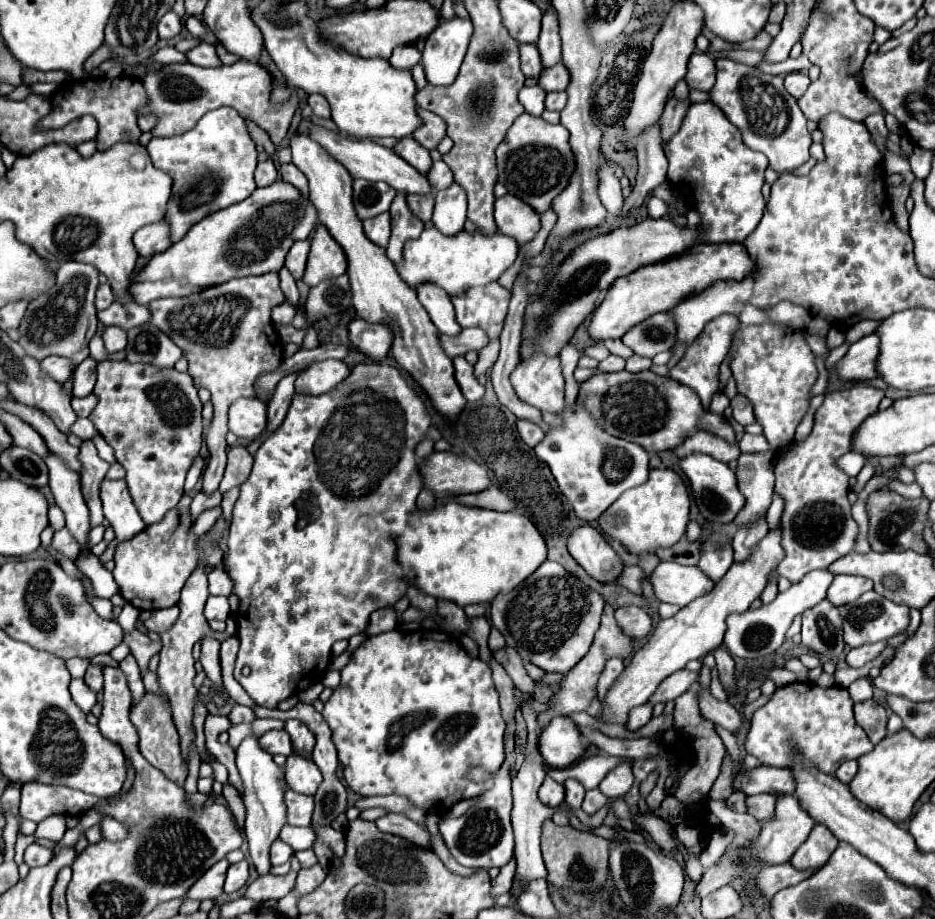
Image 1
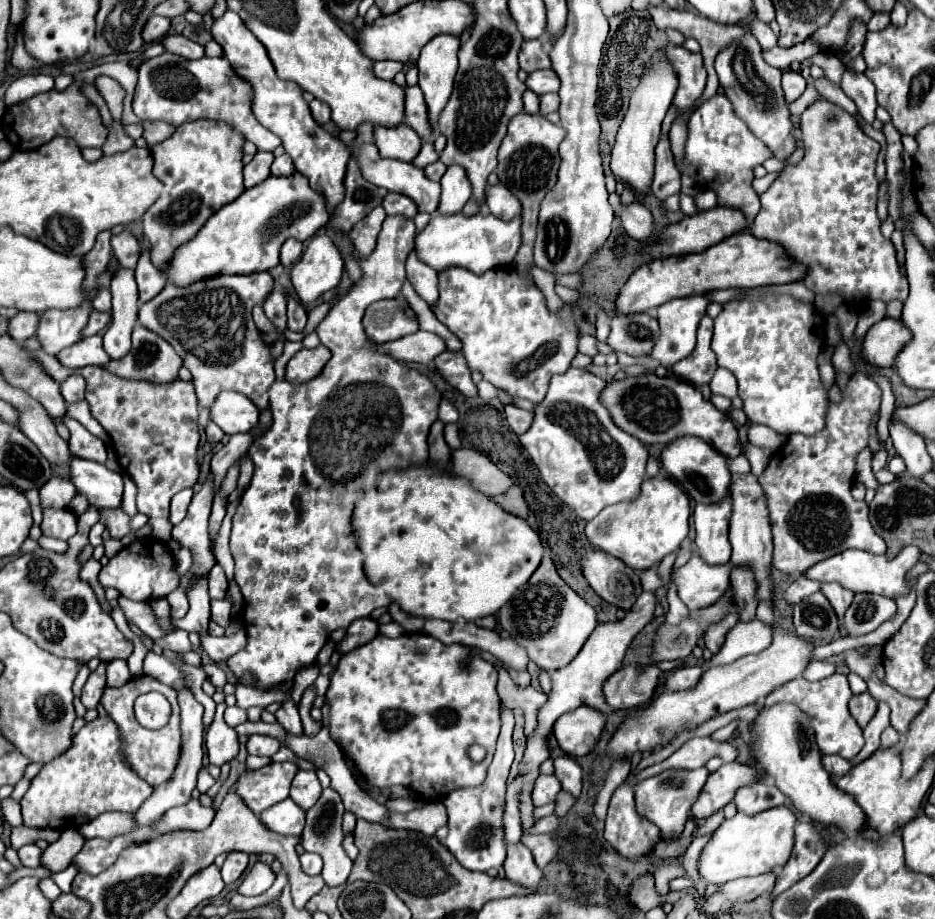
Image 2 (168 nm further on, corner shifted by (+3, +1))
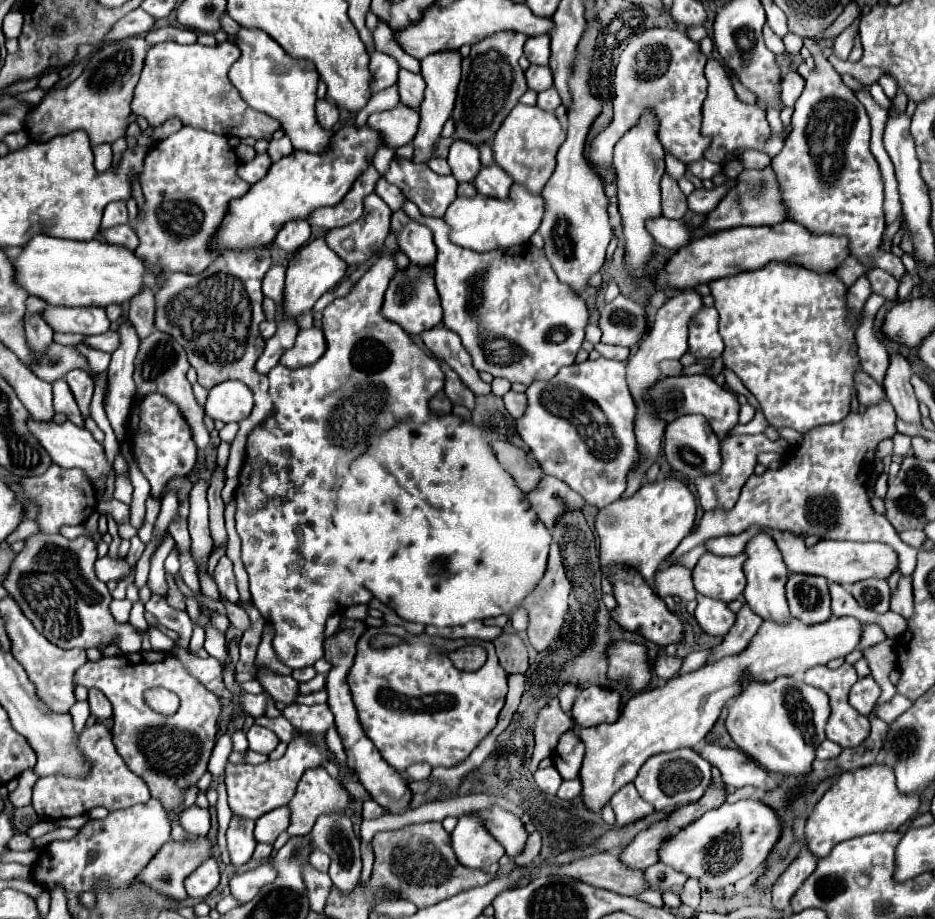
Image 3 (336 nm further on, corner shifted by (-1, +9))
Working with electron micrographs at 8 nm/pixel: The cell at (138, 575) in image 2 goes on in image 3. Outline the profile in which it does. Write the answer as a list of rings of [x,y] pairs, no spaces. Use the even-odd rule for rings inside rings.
[[[105,556],[105,558],[97,558],[95,572],[97,572],[97,578],[103,582],[121,580],[123,576],[129,574],[129,564],[125,560],[113,560],[113,558]]]

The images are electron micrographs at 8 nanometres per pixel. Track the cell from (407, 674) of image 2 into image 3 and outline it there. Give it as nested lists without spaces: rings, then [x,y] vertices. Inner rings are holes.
[[[383,626],[377,632],[375,632],[375,628],[367,628],[363,632],[363,636],[359,638],[357,656],[349,670],[347,682],[349,682],[351,694],[353,694],[355,708],[359,712],[361,726],[363,726],[365,734],[373,740],[377,750],[381,752],[383,760],[389,766],[393,766],[395,770],[403,772],[407,766],[411,766],[415,762],[429,762],[431,766],[453,766],[453,764],[461,762],[463,758],[467,758],[471,754],[471,750],[495,728],[497,714],[501,712],[505,694],[507,694],[507,672],[503,670],[503,666],[497,660],[493,642],[473,640],[475,644],[479,644],[487,650],[487,662],[477,672],[461,672],[451,664],[451,660],[447,656],[451,650],[461,648],[461,640],[451,642],[451,640],[443,640],[443,638],[429,638],[425,634],[413,636],[407,630],[403,630],[401,626]],[[377,632],[393,634],[403,642],[399,642],[391,648],[375,650],[375,648],[371,648],[369,640]]]

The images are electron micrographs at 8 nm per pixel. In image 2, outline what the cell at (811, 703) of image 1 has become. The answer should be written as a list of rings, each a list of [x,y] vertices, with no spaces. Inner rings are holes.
[[[833,674],[833,676],[817,680],[817,682],[807,682],[805,678],[795,678],[791,682],[787,682],[785,686],[779,686],[777,690],[773,690],[773,694],[769,694],[765,698],[765,706],[775,706],[781,702],[795,704],[805,714],[809,714],[821,754],[837,754],[845,760],[851,760],[865,746],[863,730],[857,726],[855,718],[849,714],[849,708],[847,708],[851,696],[853,694],[851,694],[847,676],[841,676],[841,674]]]

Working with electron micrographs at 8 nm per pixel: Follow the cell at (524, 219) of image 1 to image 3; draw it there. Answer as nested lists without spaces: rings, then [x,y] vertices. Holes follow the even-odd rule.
[[[491,164],[491,166],[481,166],[477,178],[473,178],[473,184],[475,184],[477,192],[483,196],[505,198],[509,194],[513,180],[497,164]]]

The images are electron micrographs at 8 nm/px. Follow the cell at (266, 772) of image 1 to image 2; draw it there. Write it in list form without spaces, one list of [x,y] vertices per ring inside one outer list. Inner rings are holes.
[[[255,862],[253,868],[249,870],[249,874],[245,876],[245,880],[241,882],[239,886],[239,894],[245,894],[245,896],[257,896],[257,894],[263,894],[267,888],[271,888],[275,880],[275,874],[273,870],[263,864],[263,862]]]

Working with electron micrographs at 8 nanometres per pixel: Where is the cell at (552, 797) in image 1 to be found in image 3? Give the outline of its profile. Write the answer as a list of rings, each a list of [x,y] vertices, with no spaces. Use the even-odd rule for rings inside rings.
[[[549,766],[549,768],[545,768],[545,770],[537,770],[537,772],[535,772],[535,782],[537,782],[537,786],[539,786],[545,794],[557,794],[563,778],[561,778],[561,774],[557,772],[555,766]]]

